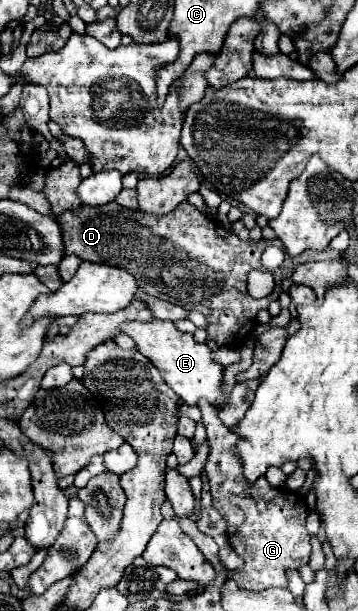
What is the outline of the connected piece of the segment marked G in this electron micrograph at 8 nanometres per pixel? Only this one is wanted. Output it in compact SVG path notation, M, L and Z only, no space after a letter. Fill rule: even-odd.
M210 453L206 461L206 475L210 483L212 493L212 505L220 515L226 515L226 535L234 549L234 553L244 561L244 565L236 571L232 571L232 579L248 591L264 591L268 587L284 587L286 589L286 569L300 569L302 565L308 565L312 547L310 547L310 535L306 531L306 499L290 489L274 489L266 481L266 477L260 477L254 485L248 485L242 477L242 465L236 453Z

